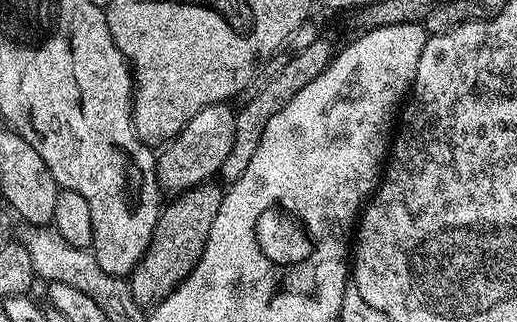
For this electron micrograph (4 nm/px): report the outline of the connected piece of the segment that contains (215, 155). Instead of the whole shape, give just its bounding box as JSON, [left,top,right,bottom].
[157,103,237,195]

